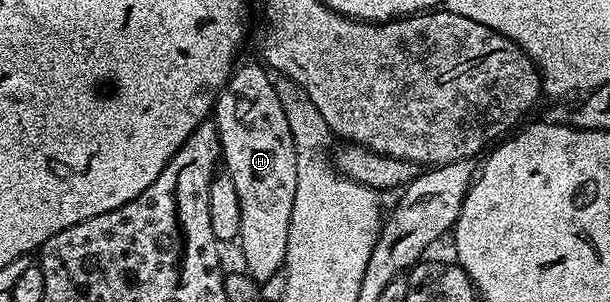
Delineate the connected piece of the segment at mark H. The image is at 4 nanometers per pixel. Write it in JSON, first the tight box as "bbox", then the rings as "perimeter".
{"bbox":[212,64,296,283],"perimeter":[[[239,64],[226,80],[226,85],[221,89],[214,99],[212,110],[212,120],[216,123],[218,134],[220,135],[220,144],[222,144],[222,160],[224,172],[230,176],[232,183],[236,183],[236,196],[240,199],[240,246],[242,245],[242,257],[246,260],[244,265],[245,272],[250,274],[253,281],[265,283],[274,276],[283,272],[286,264],[286,248],[288,247],[288,223],[292,219],[292,199],[296,199],[296,147],[292,139],[292,130],[288,127],[288,115],[284,115],[284,107],[274,90],[273,80],[268,76],[267,70],[261,64],[242,65]]]}

